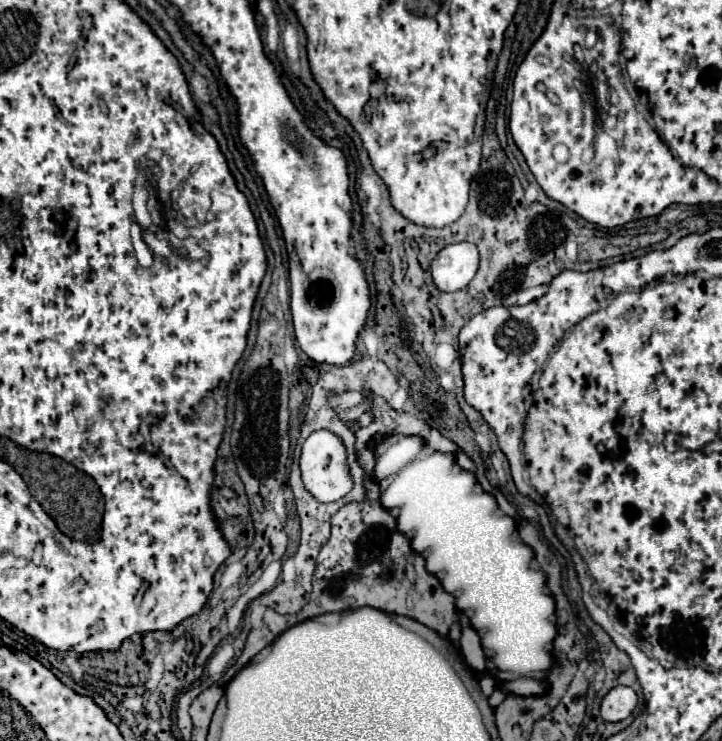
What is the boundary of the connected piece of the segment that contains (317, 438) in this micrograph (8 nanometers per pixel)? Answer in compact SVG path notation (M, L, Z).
M318 430L308 436L308 440L302 446L300 470L302 470L304 486L314 494L314 498L318 498L318 502L340 500L352 490L352 474L350 474L350 466L348 466L346 446L344 446L342 438L330 430Z

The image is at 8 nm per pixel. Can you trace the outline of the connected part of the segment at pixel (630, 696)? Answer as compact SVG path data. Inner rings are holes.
M628 686L612 688L600 704L600 712L606 722L624 720L634 712L634 708L636 708L636 692Z

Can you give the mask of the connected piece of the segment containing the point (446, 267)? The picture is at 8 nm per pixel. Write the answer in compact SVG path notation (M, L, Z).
M458 242L442 248L432 260L432 278L442 292L456 292L470 284L478 270L478 248Z

